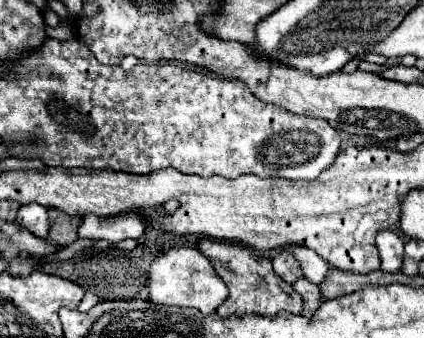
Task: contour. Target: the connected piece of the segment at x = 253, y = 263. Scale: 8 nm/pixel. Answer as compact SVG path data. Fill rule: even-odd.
M204 239L198 243L198 249L210 257L214 269L218 275L224 279L224 283L230 289L230 297L226 299L224 305L218 307L218 315L222 319L226 317L244 317L244 315L264 315L272 317L278 311L290 311L294 315L302 313L302 297L294 291L292 285L276 277L270 259L260 255L254 249L248 249L238 243L226 243L226 241L216 241L216 239ZM260 281L266 281L266 287L260 287Z

